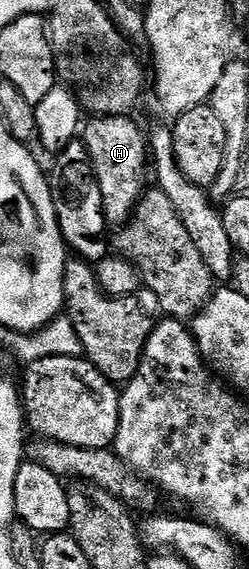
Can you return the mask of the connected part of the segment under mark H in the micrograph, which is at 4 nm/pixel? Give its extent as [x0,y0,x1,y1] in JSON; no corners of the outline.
[80,116,148,228]

